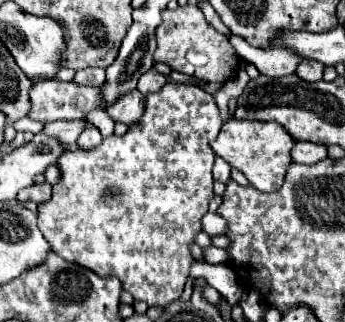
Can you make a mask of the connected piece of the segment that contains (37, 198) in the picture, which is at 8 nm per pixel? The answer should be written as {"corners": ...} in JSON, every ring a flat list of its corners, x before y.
{"corners":[[34,183,26,189,22,189,18,193,18,201,34,201,34,203,42,203,50,197,52,189,50,189,50,183]]}

